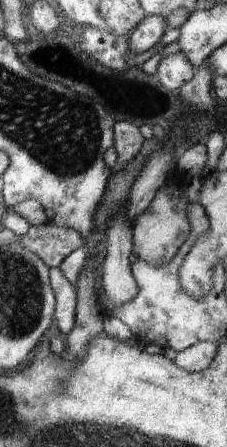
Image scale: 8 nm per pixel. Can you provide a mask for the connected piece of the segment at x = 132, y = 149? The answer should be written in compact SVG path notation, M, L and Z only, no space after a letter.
M129 122L114 123L114 148L118 155L118 164L113 172L125 169L126 165L139 153L144 144L140 128Z

